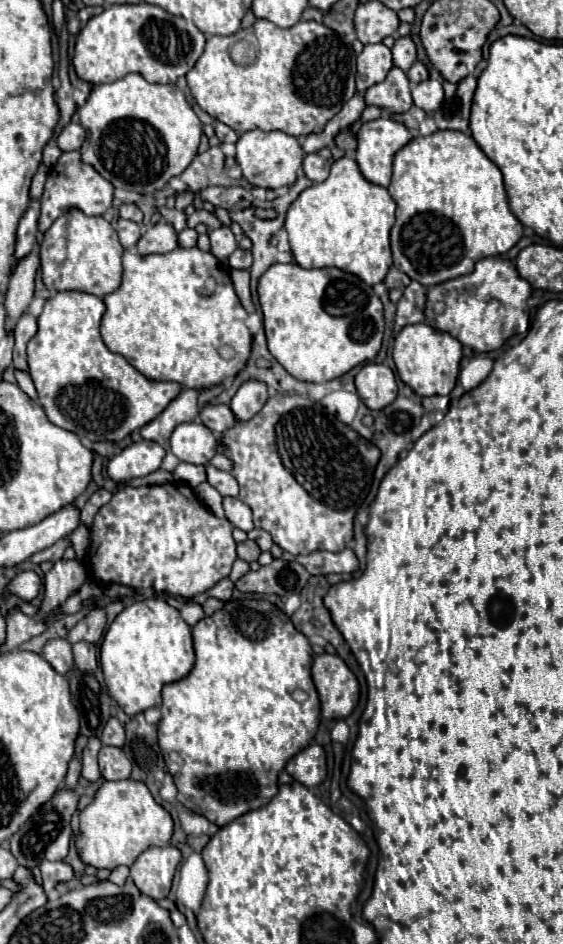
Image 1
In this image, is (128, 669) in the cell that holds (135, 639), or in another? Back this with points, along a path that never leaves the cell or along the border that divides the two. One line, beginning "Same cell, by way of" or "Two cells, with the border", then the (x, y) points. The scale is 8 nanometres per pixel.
Same cell, by way of (120, 652)

